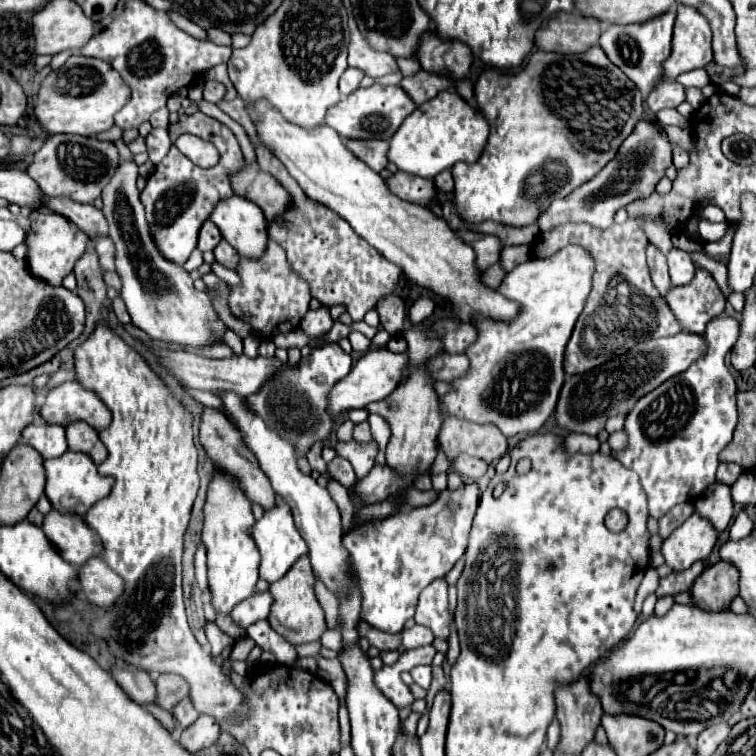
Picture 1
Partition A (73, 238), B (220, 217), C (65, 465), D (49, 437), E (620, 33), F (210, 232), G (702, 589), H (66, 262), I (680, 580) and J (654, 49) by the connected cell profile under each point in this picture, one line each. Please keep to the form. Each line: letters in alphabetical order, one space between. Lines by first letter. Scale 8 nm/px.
A H
B
C
D
E J
F
G
I

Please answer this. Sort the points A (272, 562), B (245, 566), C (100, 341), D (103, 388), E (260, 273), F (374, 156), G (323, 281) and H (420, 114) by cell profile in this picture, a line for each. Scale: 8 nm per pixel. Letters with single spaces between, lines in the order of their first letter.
A
B
C D
E
F
G
H

